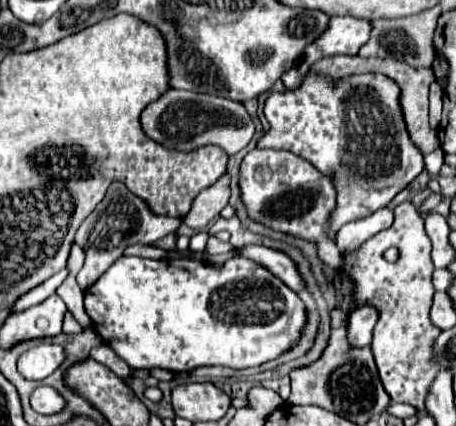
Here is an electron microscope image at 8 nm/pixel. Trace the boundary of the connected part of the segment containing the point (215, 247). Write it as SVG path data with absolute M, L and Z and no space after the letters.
M209 236L205 252L209 255L217 255L227 253L227 251L231 251L231 249L233 249L233 247L231 247L229 243L223 243L223 241L220 241L215 236Z

